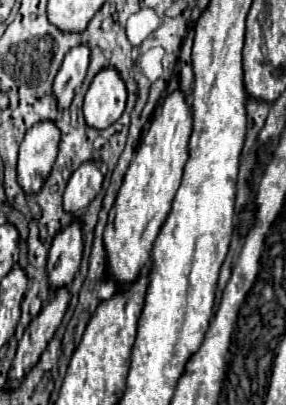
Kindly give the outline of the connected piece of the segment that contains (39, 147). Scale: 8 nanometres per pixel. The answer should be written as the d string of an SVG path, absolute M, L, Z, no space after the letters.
M52 121L28 129L18 157L18 185L24 193L38 193L46 183L58 155L60 131Z

